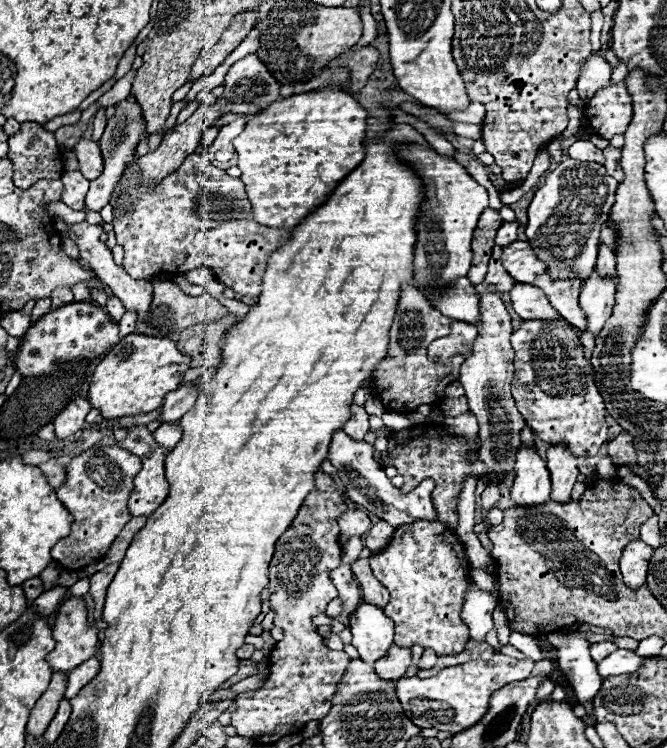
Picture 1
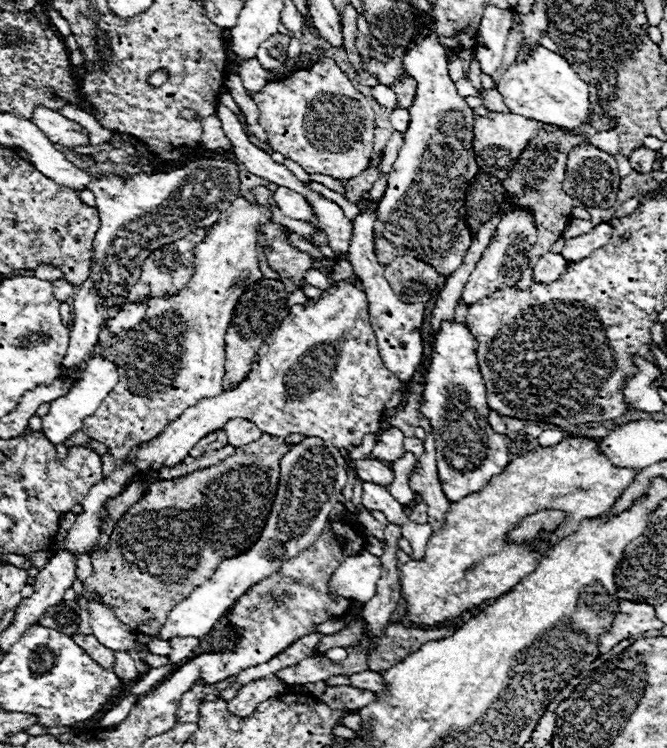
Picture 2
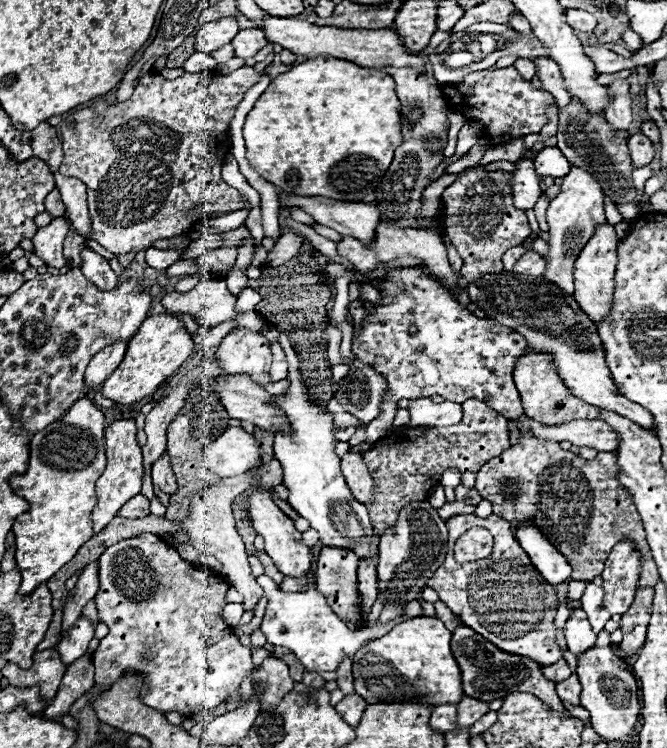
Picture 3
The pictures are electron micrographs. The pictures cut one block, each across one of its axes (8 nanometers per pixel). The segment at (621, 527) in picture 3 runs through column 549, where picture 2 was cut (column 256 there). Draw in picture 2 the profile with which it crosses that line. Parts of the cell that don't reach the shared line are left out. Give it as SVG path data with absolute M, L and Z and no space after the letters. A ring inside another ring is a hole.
M262 434L258 442L236 448L236 454L218 464L196 470L182 478L160 480L152 484L142 502L134 504L128 514L118 520L108 550L90 554L94 572L84 584L84 598L92 602L96 596L100 596L102 602L112 608L114 616L134 632L148 636L158 634L166 624L168 612L178 602L188 598L194 588L206 582L222 560L242 554L258 540L276 496L280 458L294 446L286 444L284 440L286 438Z

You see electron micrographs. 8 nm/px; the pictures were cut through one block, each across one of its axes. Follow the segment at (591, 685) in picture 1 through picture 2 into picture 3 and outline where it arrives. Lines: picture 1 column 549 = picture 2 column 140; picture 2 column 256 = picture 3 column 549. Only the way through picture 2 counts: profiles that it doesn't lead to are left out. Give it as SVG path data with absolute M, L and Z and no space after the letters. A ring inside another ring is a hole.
M520 522L516 526L516 540L526 550L532 564L546 578L546 582L550 582L552 586L558 586L570 578L570 572L572 572L570 564L556 550L556 546L548 542L546 534L538 530L538 526L534 526L532 522Z

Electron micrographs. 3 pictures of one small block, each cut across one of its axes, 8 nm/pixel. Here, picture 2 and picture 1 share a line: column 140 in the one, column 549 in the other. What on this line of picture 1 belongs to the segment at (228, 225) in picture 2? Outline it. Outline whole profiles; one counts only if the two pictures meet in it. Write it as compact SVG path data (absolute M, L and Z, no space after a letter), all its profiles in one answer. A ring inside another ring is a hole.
M524 320L510 342L516 350L514 400L526 424L548 444L566 442L576 456L596 456L608 434L606 412L574 328L566 322Z

